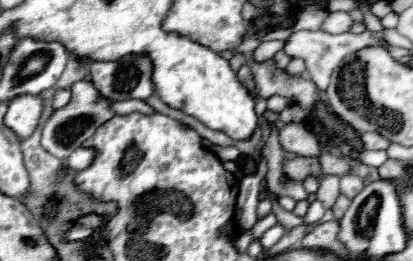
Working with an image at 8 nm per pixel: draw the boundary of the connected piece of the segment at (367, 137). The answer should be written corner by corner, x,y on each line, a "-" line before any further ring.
364,133
362,135
362,143
364,143
364,149
388,149
388,139
384,139
382,135
376,135
376,133

